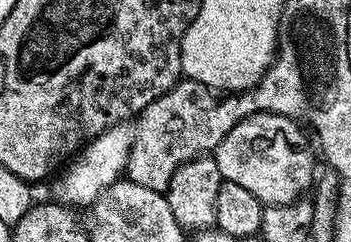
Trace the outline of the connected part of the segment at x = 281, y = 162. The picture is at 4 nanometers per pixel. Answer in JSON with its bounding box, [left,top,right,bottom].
[212,112,314,207]

